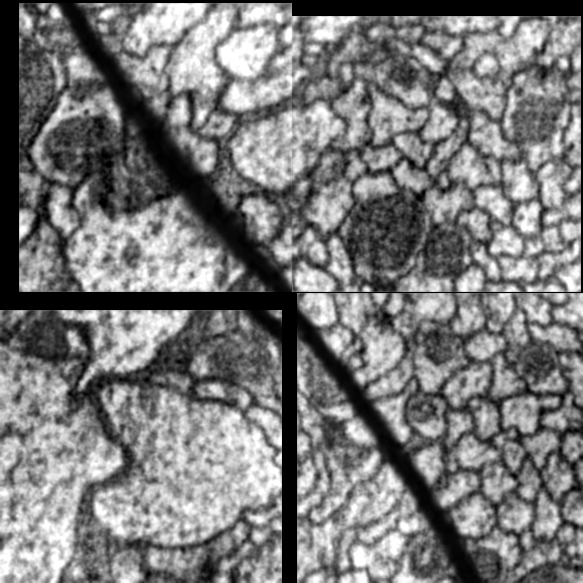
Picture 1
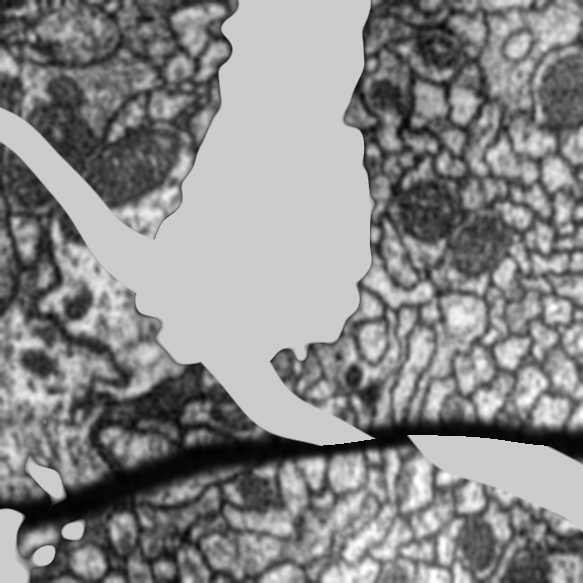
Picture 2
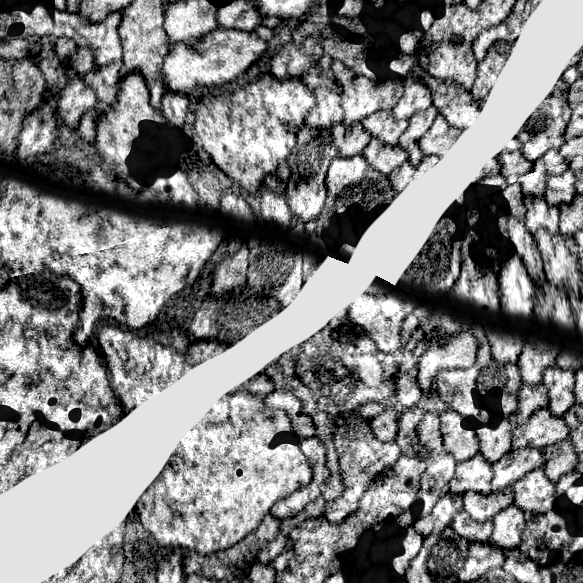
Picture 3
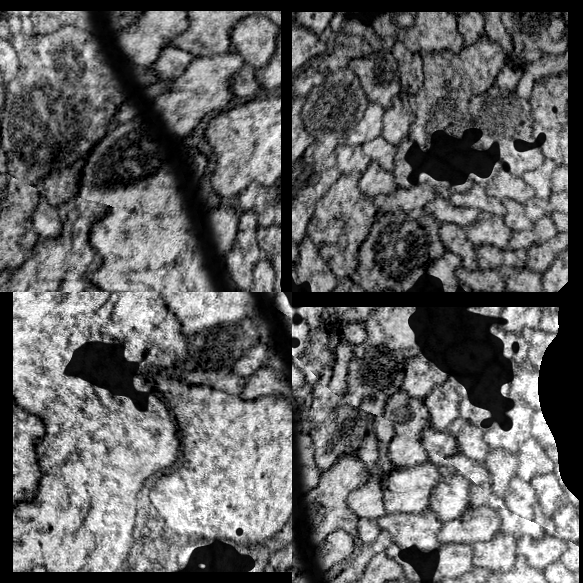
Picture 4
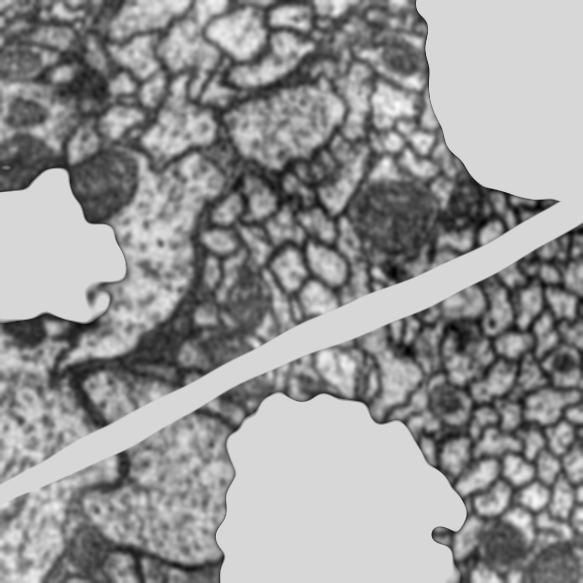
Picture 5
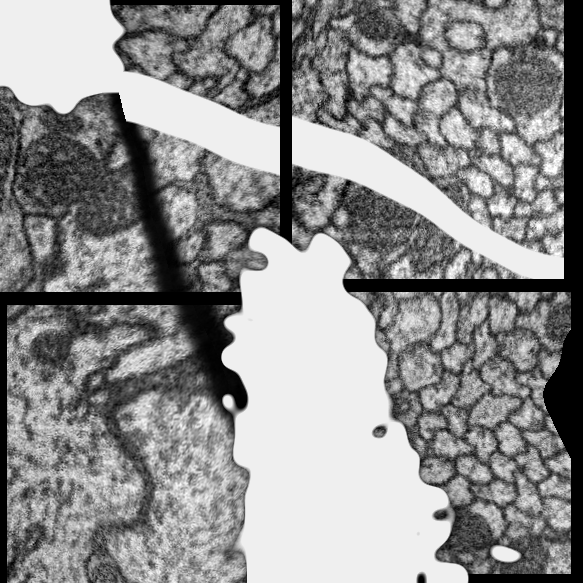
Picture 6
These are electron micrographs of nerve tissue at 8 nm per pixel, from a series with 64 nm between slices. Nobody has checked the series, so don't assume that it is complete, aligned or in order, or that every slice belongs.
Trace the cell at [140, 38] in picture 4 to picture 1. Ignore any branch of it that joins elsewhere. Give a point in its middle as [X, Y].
[148, 75]

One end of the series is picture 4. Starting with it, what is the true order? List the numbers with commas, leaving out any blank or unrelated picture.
4, 2, 6, 5, 1, 3

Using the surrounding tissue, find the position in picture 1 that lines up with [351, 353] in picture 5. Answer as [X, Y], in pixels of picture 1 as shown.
[339, 334]

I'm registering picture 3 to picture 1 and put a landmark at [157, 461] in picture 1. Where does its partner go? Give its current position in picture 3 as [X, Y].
[187, 465]

